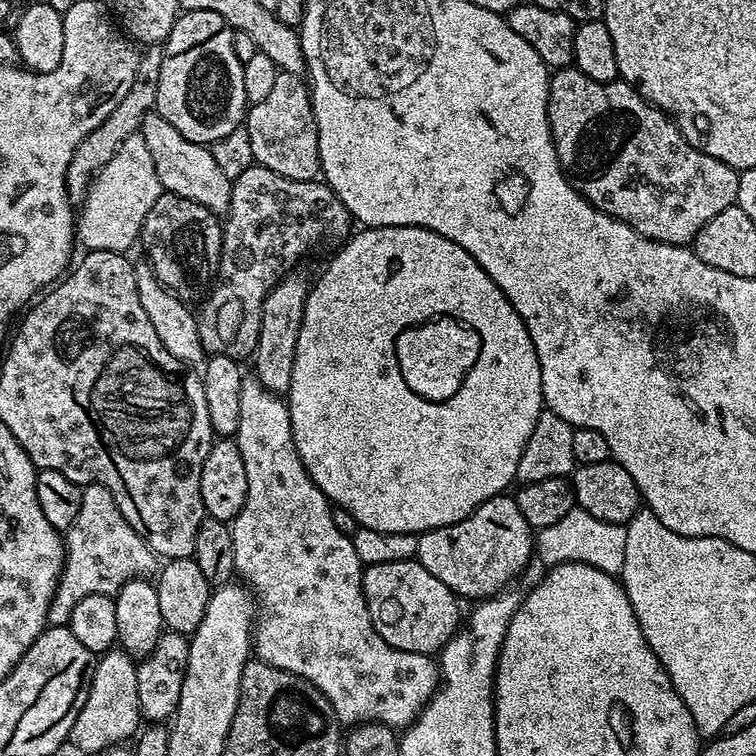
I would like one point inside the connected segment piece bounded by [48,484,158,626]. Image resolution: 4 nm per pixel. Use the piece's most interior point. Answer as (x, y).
(103, 552)

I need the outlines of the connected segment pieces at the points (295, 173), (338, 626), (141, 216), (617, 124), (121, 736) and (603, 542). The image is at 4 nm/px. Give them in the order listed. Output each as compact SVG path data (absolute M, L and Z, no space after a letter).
M277 71L268 97L247 109L246 127L253 158L259 167L295 180L314 180L321 175L312 98L307 83L299 75Z
M255 374L245 375L242 379L242 411L238 414L238 430L235 442L242 454L242 462L246 465L246 502L242 510L230 522L232 537L234 538L234 566L235 575L250 589L254 597L254 604L258 611L254 616L254 656L255 659L266 662L270 666L278 666L287 672L293 672L313 684L317 690L330 702L334 714L341 725L355 726L358 724L385 724L397 730L403 730L413 724L420 711L425 708L432 695L436 693L441 682L439 663L431 655L423 656L406 650L398 650L390 646L390 642L382 642L378 630L370 622L370 614L366 610L366 598L362 590L364 573L358 554L354 554L352 538L344 536L338 526L334 526L332 517L333 505L318 490L318 486L310 478L306 466L302 466L302 458L298 458L298 450L294 446L292 427L290 426L290 410L287 403L277 393L266 390L262 382L258 382Z
M140 135L126 138L122 146L102 166L92 179L92 184L82 197L84 209L79 209L78 221L74 232L85 245L85 249L97 252L127 253L132 243L140 240L140 232L144 229L146 214L150 214L150 206L158 202L162 189L158 182L158 170L154 170L154 158L150 158L150 149Z
M575 66L555 69L548 81L548 129L552 132L552 144L556 147L560 168L568 177L568 181L598 210L602 210L608 216L613 216L615 220L621 220L623 224L630 226L638 234L656 240L659 244L691 245L695 241L698 230L702 230L702 226L706 226L706 222L710 222L710 218L714 218L714 214L722 214L722 210L726 210L731 204L736 203L740 172L726 166L726 162L722 162L718 158L710 158L710 154L706 154L690 142L686 142L686 138L676 127L675 120L661 112L656 105L648 103L631 84L619 78L603 84L586 78L586 74L582 74Z
M109 650L95 661L86 702L82 710L78 710L78 718L74 718L74 726L68 735L69 745L73 744L80 752L99 754L107 748L123 745L137 735L142 717L138 706L136 666L137 661L123 650Z
M577 506L559 522L554 522L535 533L534 556L537 561L540 559L544 566L585 564L619 577L622 561L626 558L626 527L622 524L602 522L602 518L594 518L594 514Z

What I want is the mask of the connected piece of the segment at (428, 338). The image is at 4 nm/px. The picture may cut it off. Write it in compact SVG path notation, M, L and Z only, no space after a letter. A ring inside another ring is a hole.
M472 326L464 328L404 328L396 339L398 366L406 386L427 400L448 400L459 390L470 366L480 353L480 335Z

